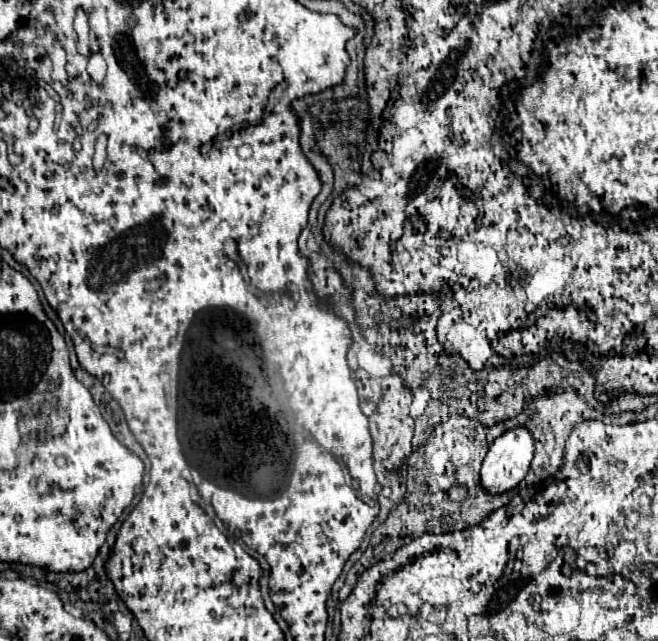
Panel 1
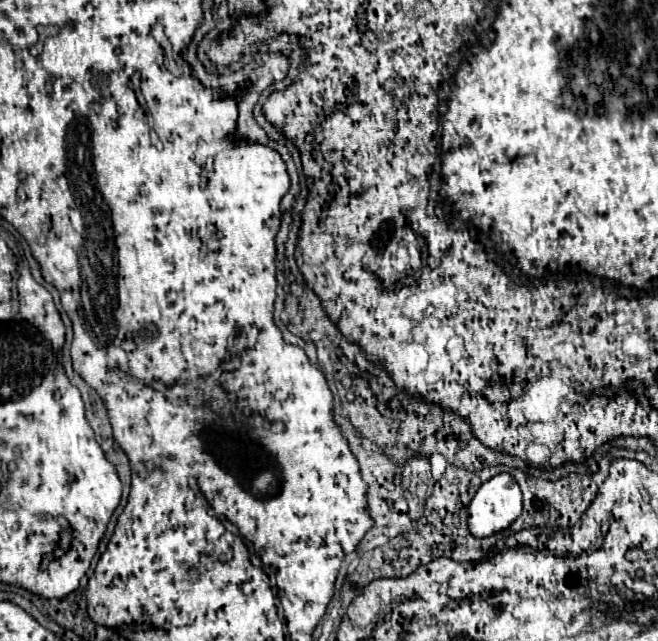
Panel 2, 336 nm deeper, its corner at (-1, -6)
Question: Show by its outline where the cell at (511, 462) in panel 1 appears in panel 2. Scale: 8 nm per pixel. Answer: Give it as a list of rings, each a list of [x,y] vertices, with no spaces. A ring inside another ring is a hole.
[[[500,473],[486,481],[470,501],[468,529],[476,539],[484,539],[510,527],[520,513],[522,491],[508,473]]]

